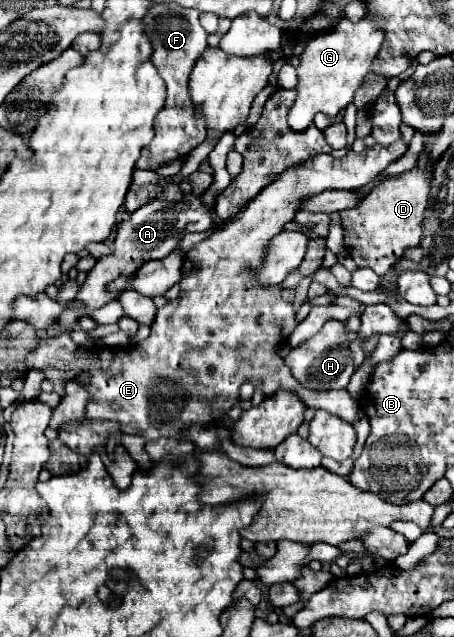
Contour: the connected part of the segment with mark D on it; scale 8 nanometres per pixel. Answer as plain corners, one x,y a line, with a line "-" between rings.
414,167
402,175
384,179
366,195
366,199
362,199
358,207
340,213
346,251
358,267
370,267
376,275
382,277
388,267
404,255
404,249
420,245
424,211
428,207
430,183
434,177
432,173
434,167

